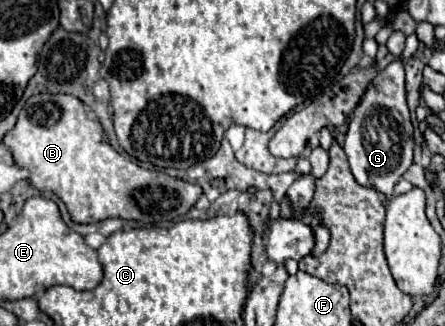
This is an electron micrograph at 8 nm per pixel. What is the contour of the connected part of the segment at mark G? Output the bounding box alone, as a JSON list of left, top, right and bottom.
[343,60,413,196]

